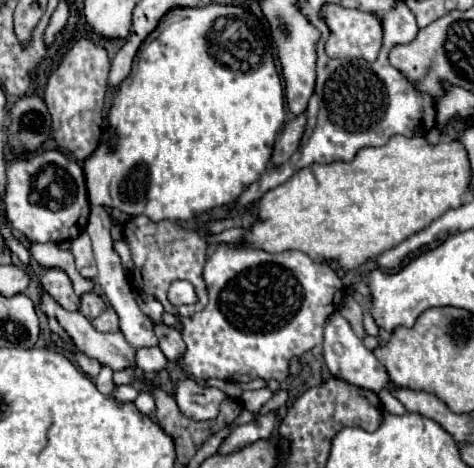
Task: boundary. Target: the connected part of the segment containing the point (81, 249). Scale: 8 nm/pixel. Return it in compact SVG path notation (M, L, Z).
M82 232L76 240L72 240L72 250L74 260L76 260L76 270L80 272L82 278L96 278L96 262L94 262L94 254L92 254L92 244L90 244L90 236L86 232Z

